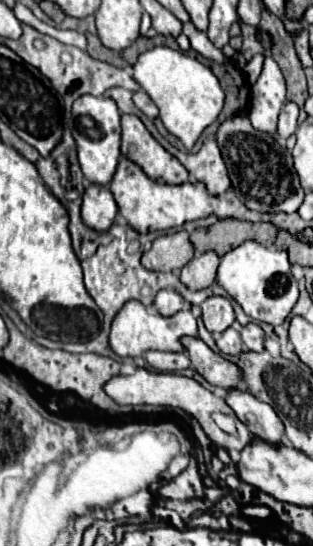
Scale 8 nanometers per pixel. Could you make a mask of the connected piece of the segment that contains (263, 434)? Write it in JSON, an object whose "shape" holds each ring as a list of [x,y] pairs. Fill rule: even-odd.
{"shape":[[[228,390],[226,404],[234,410],[238,420],[246,424],[252,436],[262,438],[272,446],[284,444],[284,426],[272,406],[256,400],[246,390]]]}

